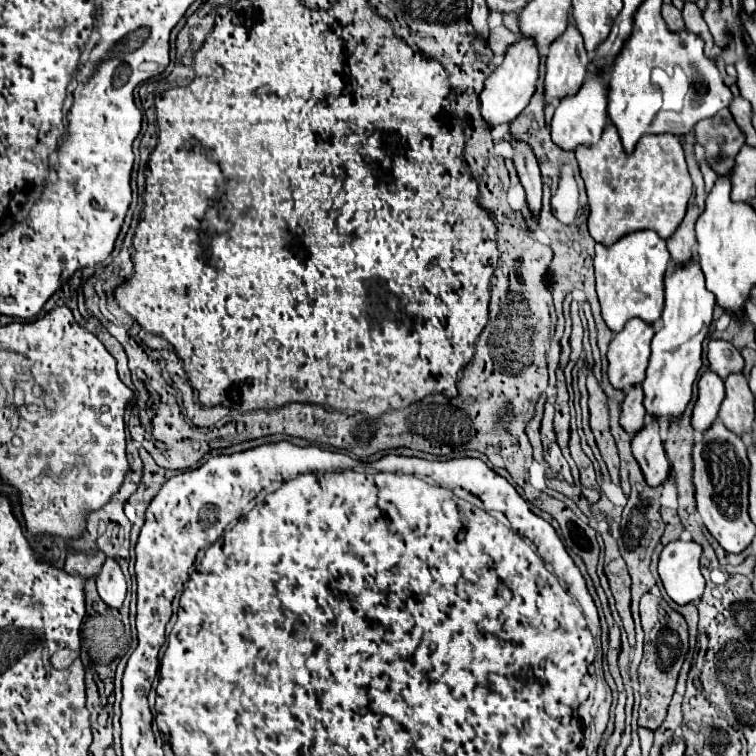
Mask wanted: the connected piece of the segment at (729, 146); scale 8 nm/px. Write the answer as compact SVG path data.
M721 109L715 117L695 125L695 141L703 147L705 161L719 177L729 175L735 155L745 145L745 139L739 131L741 129L737 129L729 109Z

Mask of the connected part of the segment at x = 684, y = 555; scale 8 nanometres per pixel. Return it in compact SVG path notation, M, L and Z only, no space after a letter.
M673 541L659 555L657 573L667 595L677 605L697 603L703 597L705 579L701 575L701 545L695 541Z

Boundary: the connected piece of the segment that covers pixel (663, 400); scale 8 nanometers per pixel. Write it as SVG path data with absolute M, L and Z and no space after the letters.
M689 261L689 265L681 265L681 269L673 269L665 277L665 311L651 343L647 377L641 385L645 395L643 405L649 417L667 417L667 421L673 423L685 413L693 397L693 383L701 369L701 347L713 321L713 309L713 293L707 291L705 277L697 263Z

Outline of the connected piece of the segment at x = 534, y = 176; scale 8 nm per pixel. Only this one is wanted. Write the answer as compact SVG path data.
M511 141L511 145L515 149L513 163L517 167L519 181L525 189L525 193L527 193L529 211L537 219L539 213L541 213L541 195L543 195L543 183L541 183L541 173L539 173L537 159L533 157L533 153L527 145L521 145L519 141Z

